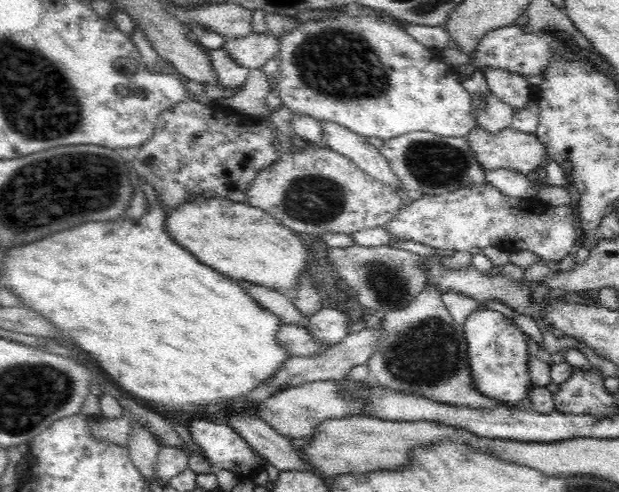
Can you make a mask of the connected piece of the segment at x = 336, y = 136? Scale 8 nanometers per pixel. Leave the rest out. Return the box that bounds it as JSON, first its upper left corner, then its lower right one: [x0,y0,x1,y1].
[321,121,407,192]

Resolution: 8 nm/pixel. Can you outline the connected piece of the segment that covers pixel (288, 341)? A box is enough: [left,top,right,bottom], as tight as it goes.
[278,324,329,357]

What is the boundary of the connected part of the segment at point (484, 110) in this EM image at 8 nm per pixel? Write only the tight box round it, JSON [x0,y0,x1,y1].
[474,92,515,133]

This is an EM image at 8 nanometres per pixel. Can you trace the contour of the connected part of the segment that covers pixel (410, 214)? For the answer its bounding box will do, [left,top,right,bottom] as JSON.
[385,182,576,262]

